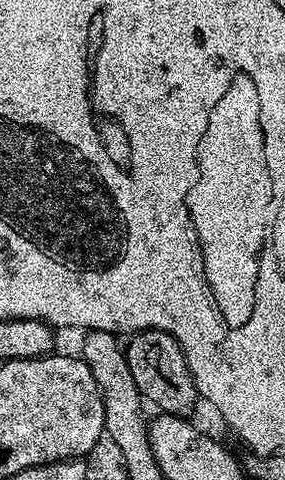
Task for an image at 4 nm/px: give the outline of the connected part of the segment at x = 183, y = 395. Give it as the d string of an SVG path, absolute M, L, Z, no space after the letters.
M138 331L129 341L125 356L127 365L131 365L131 377L135 377L135 385L139 385L142 400L149 405L154 403L158 407L156 410L166 415L192 416L199 404L199 396L179 341L165 331Z

